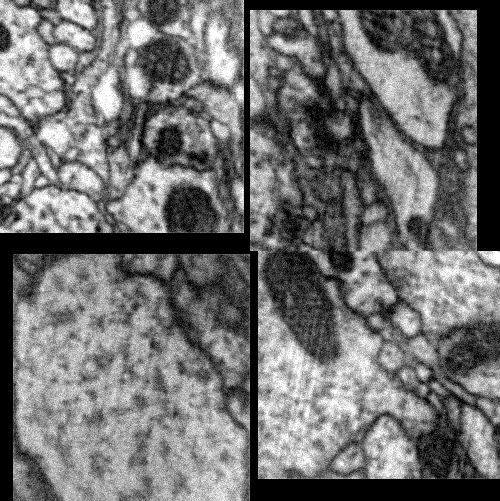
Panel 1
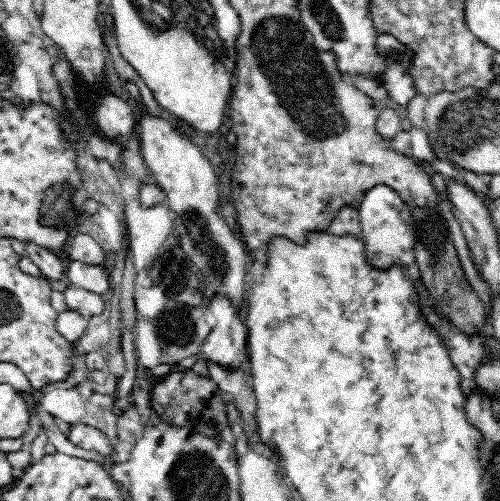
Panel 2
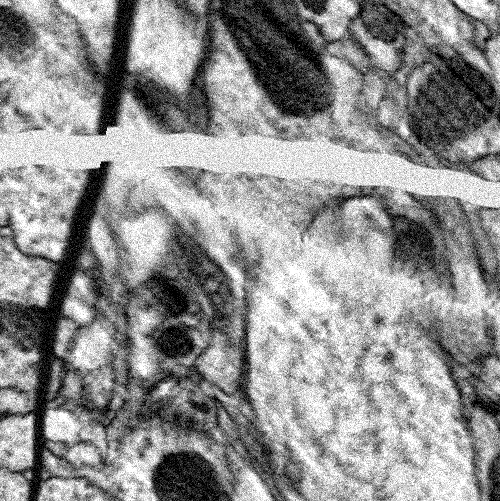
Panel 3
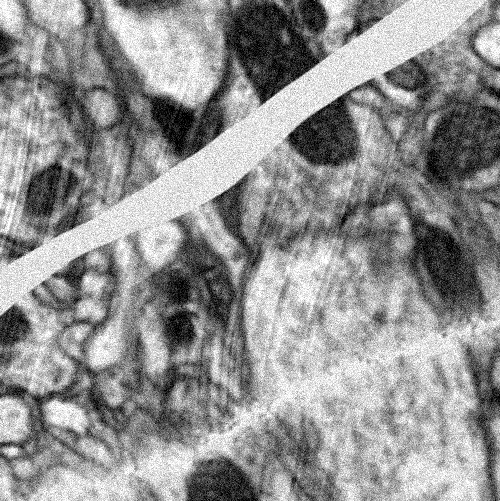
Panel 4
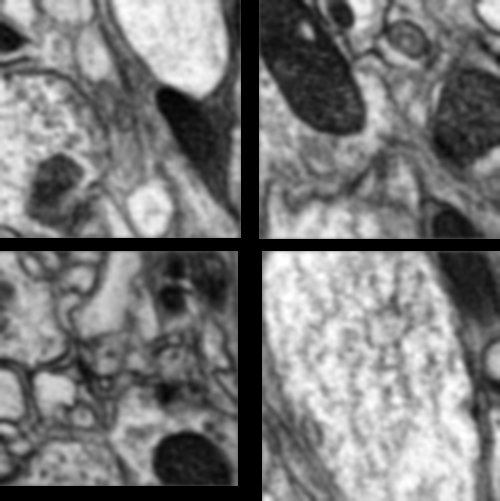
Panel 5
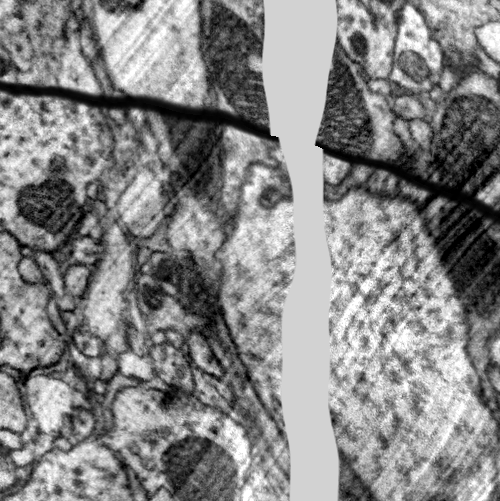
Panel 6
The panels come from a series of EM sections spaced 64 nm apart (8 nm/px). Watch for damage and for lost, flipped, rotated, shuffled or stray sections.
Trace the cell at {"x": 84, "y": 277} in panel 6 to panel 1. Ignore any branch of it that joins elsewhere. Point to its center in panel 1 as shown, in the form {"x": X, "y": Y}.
{"x": 66, "y": 33}

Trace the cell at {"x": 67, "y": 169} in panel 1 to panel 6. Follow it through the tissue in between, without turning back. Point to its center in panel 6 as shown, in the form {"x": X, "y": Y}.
{"x": 84, "y": 422}

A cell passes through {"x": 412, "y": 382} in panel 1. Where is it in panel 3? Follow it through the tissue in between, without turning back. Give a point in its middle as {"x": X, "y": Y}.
{"x": 386, "y": 113}

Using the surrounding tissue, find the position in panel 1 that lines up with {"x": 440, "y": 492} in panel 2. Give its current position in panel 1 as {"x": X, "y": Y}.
{"x": 203, "y": 495}

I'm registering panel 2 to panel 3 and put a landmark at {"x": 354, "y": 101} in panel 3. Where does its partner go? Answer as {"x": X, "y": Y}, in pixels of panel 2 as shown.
{"x": 373, "y": 126}

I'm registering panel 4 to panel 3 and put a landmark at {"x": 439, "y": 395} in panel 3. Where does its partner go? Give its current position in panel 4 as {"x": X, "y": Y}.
{"x": 457, "y": 390}

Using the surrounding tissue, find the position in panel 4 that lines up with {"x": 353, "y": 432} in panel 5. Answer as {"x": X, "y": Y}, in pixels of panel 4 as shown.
{"x": 354, "y": 433}

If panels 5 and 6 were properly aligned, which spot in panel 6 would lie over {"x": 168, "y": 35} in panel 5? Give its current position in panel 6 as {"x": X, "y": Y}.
{"x": 149, "y": 69}

